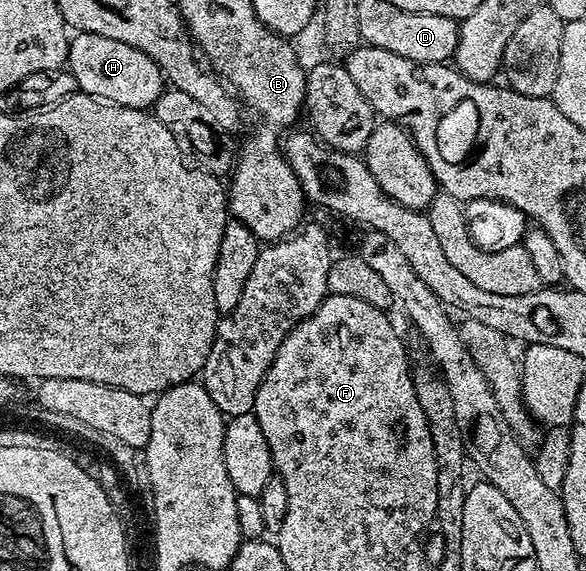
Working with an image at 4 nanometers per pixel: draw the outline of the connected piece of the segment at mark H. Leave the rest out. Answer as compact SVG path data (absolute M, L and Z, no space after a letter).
M79 32L71 35L66 63L76 78L79 92L108 104L150 110L164 87L162 71L144 50L136 50L136 46L128 46L128 42L116 42L116 38L104 38L104 34Z

